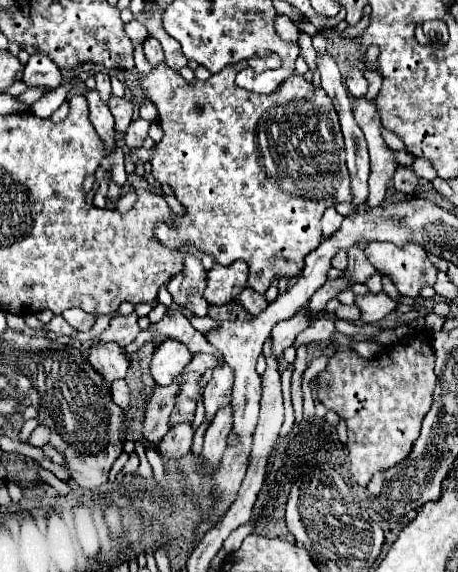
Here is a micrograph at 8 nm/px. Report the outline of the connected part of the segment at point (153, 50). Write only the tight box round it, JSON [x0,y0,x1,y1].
[143,39,165,67]

